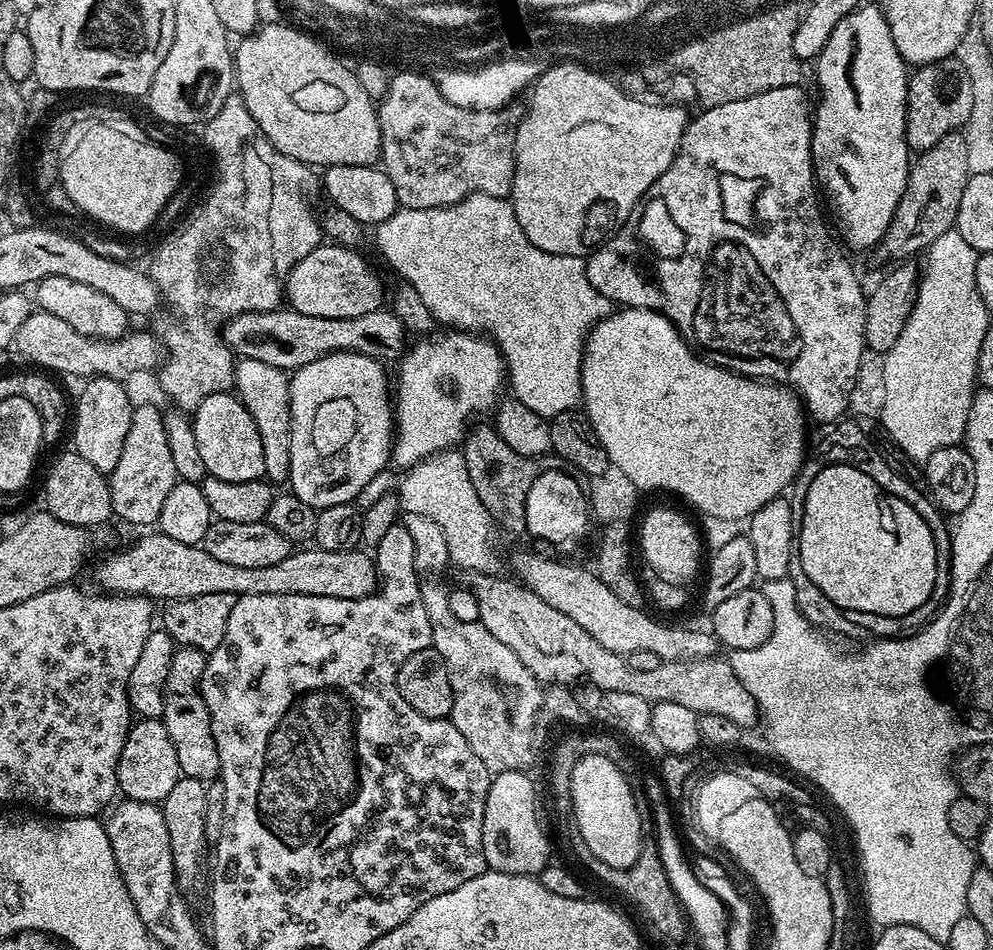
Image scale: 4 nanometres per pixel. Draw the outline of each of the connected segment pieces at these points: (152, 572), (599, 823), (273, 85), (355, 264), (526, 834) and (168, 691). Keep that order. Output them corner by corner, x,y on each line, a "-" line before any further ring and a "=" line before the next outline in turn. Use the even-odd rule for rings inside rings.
156,530
153,536
142,537
129,548
110,553
96,576
105,593
147,596
156,602
198,598
198,594
230,594
235,597
250,594
306,594
318,598
357,600
371,596
378,587
375,559
366,553
355,548
322,550
315,546
304,546
293,550
275,566
229,566
227,562
214,558
214,554
199,544
174,542
174,538
=
600,751
579,757
571,765
569,790
572,792
571,815
576,820
574,828
580,832
586,845
590,846
594,858
615,868
632,866
636,862
636,849
639,848
639,824
632,805
634,794
622,770
618,770
610,756
604,756
=
264,22
257,27
256,31
247,33
241,39
244,41
240,45
237,43
234,48
234,84
238,89
238,94
244,100
246,108
250,110
254,122
258,122
264,137
282,154
286,154
290,158
309,166
317,166
316,164
320,164
319,166
329,164
337,164
338,166
376,164
380,160
380,118
377,105
368,97
366,90
362,90
362,86
358,86
355,71
348,64
347,66
344,65
330,49
323,48
312,36
315,35
309,34
299,27
293,31
288,31
283,22
=
331,242
321,243
320,247
310,250
310,254
306,254
306,258
302,258
290,270
286,285
287,307
294,312
314,314
318,318
358,318
358,314
370,314
370,310
385,307
386,288
384,292
384,284
380,281
379,274
372,269
371,262
356,251
360,250
=
522,771
497,772
492,776
482,818
484,862
491,871
539,877
550,862
548,836
536,817
536,788
528,775
527,771
=
177,647
170,666
170,674
164,683
162,719
170,742
174,746
174,754
178,754
180,775
211,782
219,777
220,759
212,733
210,710
206,710
206,702
200,696
200,679
207,664
208,657
202,650

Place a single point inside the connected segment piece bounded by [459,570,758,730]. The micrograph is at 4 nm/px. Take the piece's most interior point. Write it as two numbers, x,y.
556,650

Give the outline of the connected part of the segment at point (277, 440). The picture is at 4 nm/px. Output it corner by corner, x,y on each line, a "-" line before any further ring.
236,360
234,392
246,406
254,426
258,426
258,438
262,440
262,466
264,476
274,484
287,481
290,474
290,402
288,382
290,376
283,368
266,366
257,360

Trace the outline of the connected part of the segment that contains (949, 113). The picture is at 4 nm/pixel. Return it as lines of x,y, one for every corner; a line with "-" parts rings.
955,55
944,60
919,65
908,78
908,113
906,142
913,153
930,150
946,134
960,132
973,109
973,87
962,62

